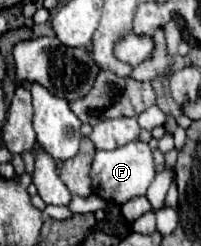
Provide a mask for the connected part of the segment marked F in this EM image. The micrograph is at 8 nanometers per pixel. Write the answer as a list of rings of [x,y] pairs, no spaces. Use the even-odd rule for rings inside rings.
[[[135,140],[117,150],[109,150],[109,152],[97,150],[93,158],[91,178],[93,178],[93,192],[101,196],[103,200],[115,200],[117,204],[123,204],[135,196],[141,196],[147,192],[149,184],[155,178],[155,164],[153,164],[151,148],[143,144],[141,140]]]

